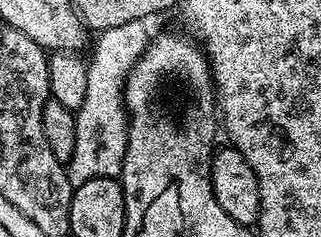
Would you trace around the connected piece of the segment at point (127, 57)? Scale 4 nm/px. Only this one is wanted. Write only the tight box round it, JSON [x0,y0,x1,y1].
[66,20,150,187]

